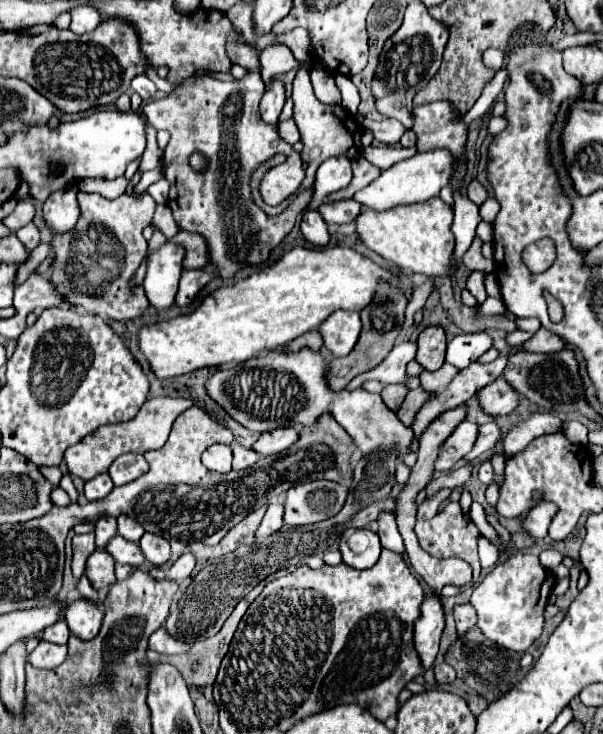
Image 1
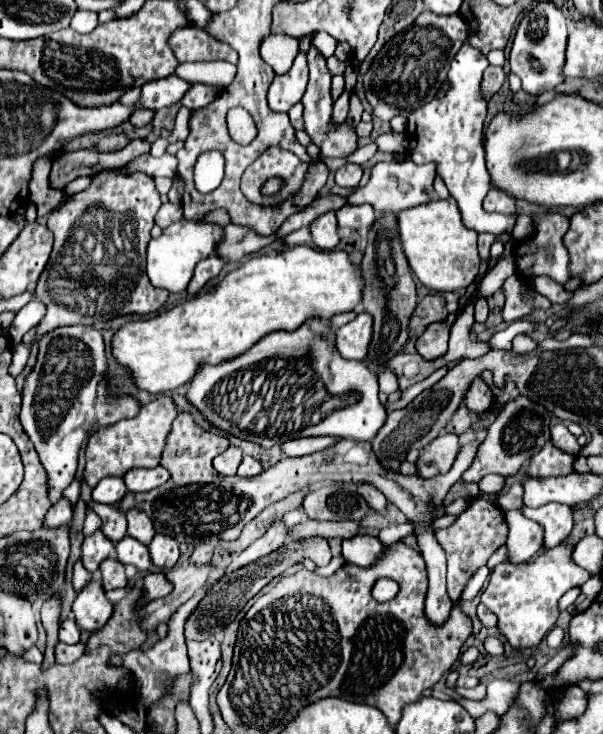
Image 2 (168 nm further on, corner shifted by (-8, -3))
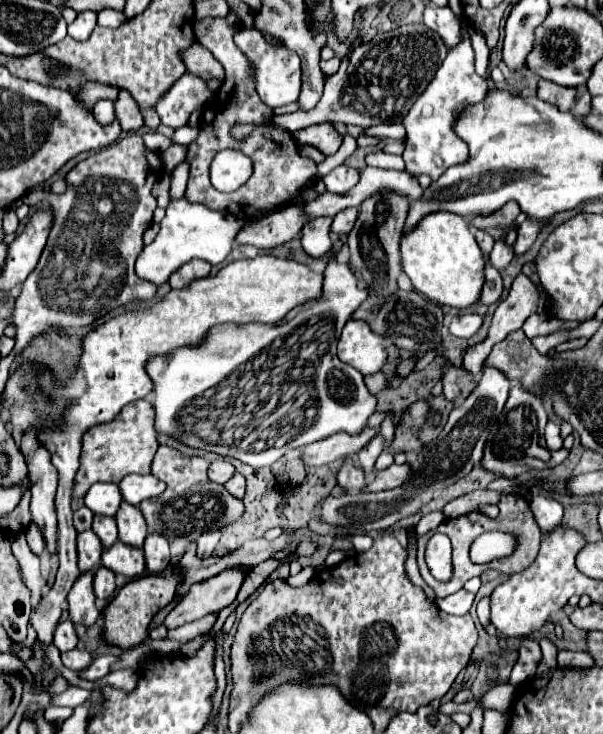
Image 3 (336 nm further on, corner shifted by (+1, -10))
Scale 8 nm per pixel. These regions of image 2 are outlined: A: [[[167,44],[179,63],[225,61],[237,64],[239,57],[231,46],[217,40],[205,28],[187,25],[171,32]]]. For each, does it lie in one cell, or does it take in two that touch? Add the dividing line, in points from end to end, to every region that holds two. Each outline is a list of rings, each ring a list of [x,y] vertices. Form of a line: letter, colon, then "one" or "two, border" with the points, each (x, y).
A: one

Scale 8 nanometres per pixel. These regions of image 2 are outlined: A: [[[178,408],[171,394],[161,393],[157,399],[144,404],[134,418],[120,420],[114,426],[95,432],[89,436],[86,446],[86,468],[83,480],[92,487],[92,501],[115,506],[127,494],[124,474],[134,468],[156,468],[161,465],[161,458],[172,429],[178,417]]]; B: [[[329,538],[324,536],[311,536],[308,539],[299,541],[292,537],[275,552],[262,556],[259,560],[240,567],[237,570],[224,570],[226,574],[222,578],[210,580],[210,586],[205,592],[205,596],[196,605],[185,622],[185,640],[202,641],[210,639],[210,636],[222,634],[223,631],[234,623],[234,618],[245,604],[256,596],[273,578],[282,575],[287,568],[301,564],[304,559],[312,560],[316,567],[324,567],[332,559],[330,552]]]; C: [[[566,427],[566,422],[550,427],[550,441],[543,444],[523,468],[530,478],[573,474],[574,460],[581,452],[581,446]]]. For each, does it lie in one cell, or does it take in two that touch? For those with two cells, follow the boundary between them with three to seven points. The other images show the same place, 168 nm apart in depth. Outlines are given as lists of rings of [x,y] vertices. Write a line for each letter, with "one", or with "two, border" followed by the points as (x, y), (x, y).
A: two, border (122, 477), (107, 476), (93, 489)
B: one
C: two, border (549, 441), (563, 451), (568, 451), (576, 456)

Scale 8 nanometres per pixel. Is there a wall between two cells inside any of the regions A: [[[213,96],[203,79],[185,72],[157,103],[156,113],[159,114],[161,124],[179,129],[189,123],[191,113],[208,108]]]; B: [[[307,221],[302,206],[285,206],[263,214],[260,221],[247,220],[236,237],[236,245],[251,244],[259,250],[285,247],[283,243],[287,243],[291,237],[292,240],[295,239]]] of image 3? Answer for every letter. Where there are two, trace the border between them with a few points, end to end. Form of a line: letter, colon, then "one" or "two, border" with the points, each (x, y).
A: one
B: one

